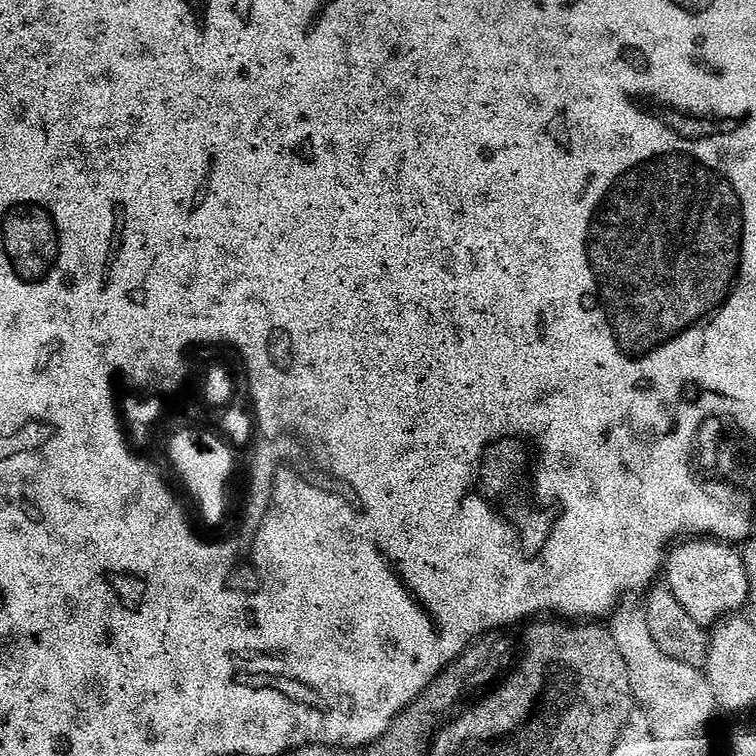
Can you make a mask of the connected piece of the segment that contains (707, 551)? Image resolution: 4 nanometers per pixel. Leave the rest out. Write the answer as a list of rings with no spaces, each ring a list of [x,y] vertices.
[[[688,538],[677,543],[666,557],[666,563],[662,569],[663,575],[665,577],[668,575],[666,586],[672,591],[674,598],[678,598],[678,602],[682,602],[682,610],[686,610],[686,614],[690,614],[690,618],[695,624],[715,625],[721,618],[739,613],[745,607],[748,600],[746,569],[741,553],[736,548],[735,550],[732,548],[735,547],[731,543],[711,538]]]

